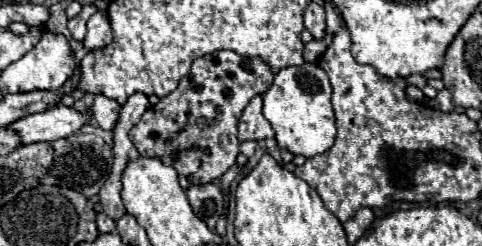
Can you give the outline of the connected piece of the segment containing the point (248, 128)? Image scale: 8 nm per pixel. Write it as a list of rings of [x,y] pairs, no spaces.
[[[254,96],[246,110],[242,112],[240,126],[238,126],[238,140],[266,140],[274,138],[274,130],[270,122],[262,114],[262,96]]]

